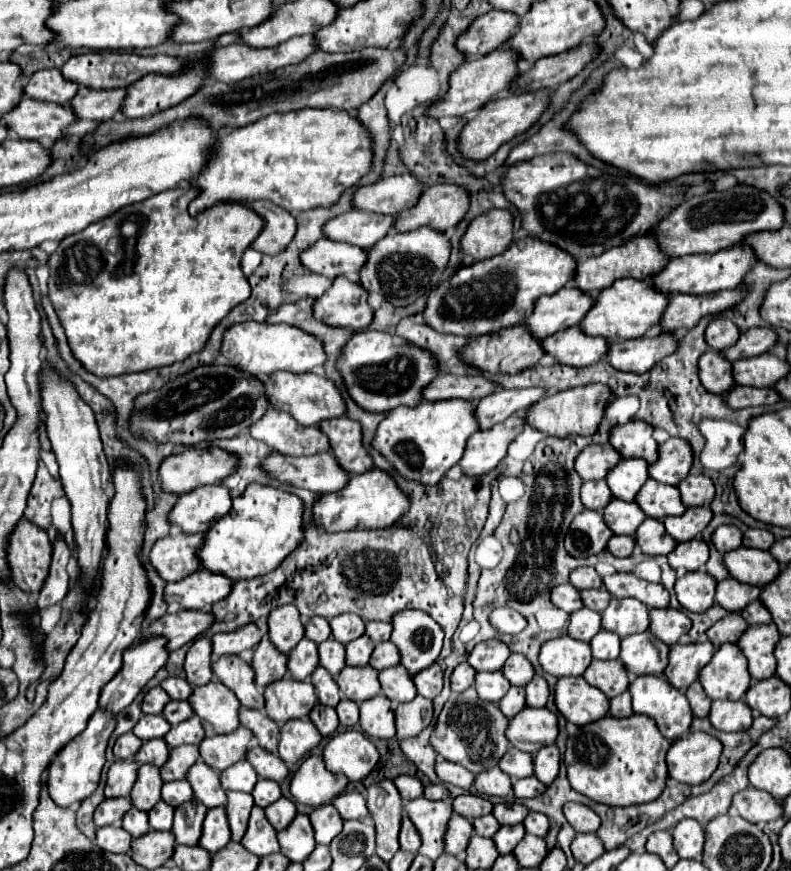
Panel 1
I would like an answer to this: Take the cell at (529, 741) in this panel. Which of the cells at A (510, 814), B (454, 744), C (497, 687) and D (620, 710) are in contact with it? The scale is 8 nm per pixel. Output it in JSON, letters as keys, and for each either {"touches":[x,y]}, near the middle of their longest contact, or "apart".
{"A":"apart","B":{"touches":[507,736]},"C":"apart","D":"apart"}

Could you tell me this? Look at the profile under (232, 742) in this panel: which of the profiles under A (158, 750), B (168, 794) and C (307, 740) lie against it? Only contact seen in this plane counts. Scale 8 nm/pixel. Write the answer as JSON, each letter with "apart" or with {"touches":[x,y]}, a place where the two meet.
{"A":"apart","B":"apart","C":"apart"}

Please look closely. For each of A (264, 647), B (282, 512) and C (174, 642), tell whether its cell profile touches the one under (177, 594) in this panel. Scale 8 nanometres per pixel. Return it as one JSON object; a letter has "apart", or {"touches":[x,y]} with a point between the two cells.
{"A":"apart","B":{"touches":[218,573]},"C":{"touches":[196,610]}}

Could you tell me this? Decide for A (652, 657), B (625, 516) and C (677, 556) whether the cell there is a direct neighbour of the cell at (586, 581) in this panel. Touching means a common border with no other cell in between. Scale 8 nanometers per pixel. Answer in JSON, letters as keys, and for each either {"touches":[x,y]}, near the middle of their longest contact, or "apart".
{"A":"apart","B":"apart","C":"apart"}

